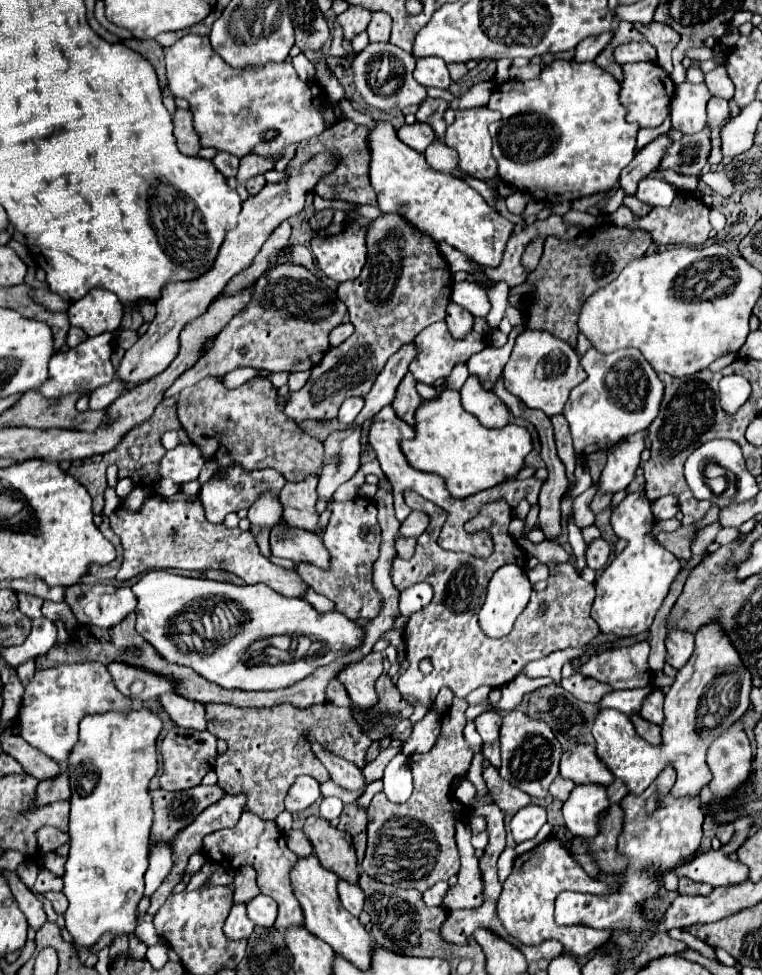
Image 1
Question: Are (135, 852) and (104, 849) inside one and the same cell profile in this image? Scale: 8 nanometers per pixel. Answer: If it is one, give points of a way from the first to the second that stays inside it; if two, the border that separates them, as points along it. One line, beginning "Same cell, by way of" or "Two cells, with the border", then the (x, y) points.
Same cell, by way of (119, 855)

